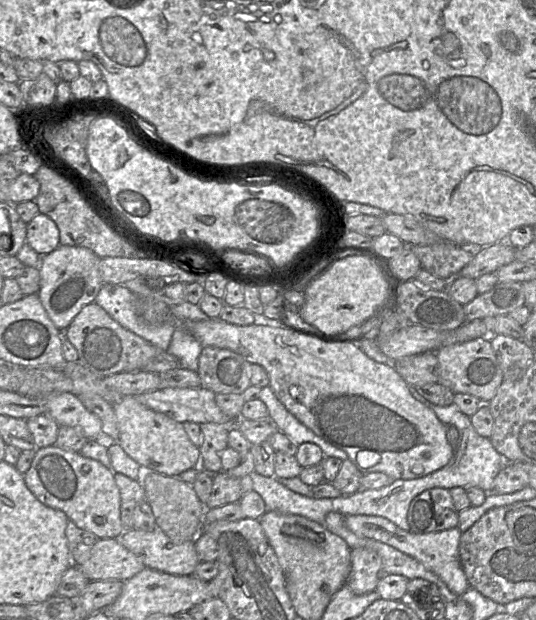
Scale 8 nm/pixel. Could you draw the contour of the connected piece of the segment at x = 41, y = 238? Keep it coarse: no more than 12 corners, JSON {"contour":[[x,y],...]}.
{"contour":[[39,212],[27,223],[26,243],[40,256],[60,245],[56,223]]}

